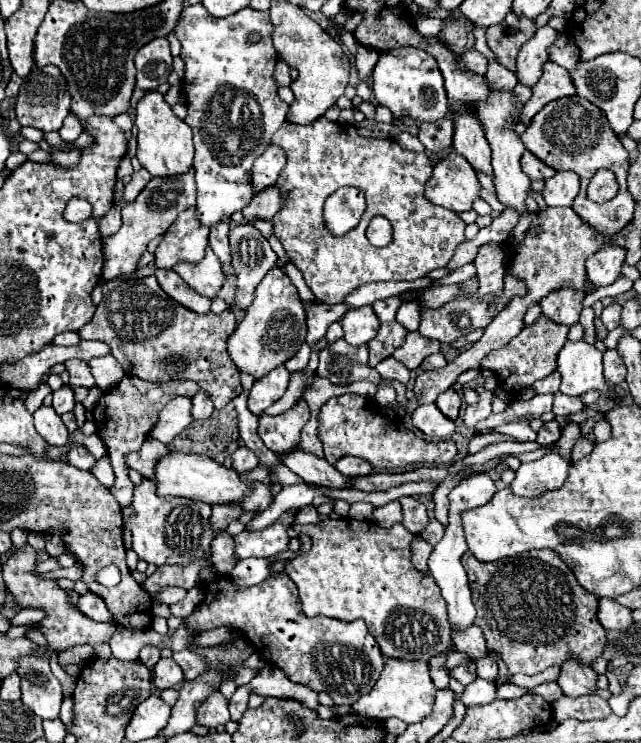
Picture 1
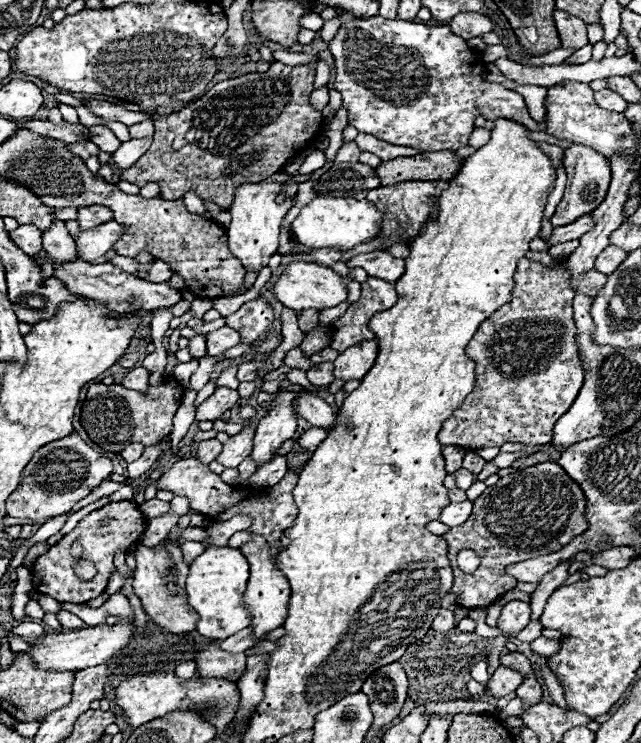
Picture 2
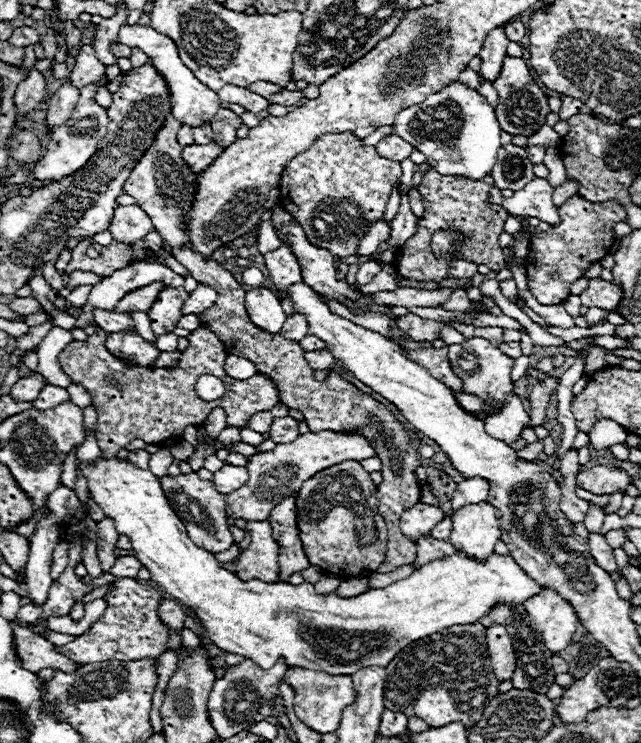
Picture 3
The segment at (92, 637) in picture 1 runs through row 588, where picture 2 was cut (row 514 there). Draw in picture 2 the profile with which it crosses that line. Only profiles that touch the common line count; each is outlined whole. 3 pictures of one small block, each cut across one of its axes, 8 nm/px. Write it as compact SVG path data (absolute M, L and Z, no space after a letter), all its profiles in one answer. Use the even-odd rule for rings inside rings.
M76 432L68 438L48 442L26 464L18 488L6 500L6 512L12 518L30 518L44 522L54 516L62 516L74 508L76 502L86 498L92 488L104 482L112 474L112 460L92 450Z

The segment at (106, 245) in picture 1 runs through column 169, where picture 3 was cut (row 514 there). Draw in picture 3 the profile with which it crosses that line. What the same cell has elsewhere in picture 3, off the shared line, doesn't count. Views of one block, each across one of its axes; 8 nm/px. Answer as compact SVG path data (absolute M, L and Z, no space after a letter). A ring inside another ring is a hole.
M192 472L192 474L180 474L176 478L164 476L160 478L160 484L162 484L164 494L168 496L172 510L178 514L178 518L182 518L196 546L202 546L204 550L210 550L212 554L224 552L232 546L234 540L230 534L230 520L226 514L226 496L220 494L212 482L200 480L198 474Z

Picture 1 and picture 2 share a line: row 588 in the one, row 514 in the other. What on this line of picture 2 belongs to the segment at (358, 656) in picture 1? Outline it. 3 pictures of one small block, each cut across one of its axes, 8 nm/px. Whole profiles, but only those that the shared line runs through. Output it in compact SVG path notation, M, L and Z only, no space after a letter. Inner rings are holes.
M306 448L294 450L292 458L288 462L286 476L276 486L270 486L264 490L252 490L252 494L248 494L248 488L234 488L234 486L222 482L220 476L210 472L210 468L194 456L178 460L172 468L168 468L160 476L160 480L156 484L156 490L168 490L168 492L174 492L176 496L186 496L190 500L192 510L206 514L212 520L226 522L228 518L232 518L236 514L252 516L252 526L248 528L252 532L252 540L242 544L240 552L250 562L250 580L246 586L244 604L252 612L252 626L254 626L256 644L262 642L262 636L266 632L282 626L282 622L286 618L286 604L290 600L290 586L288 586L288 580L282 574L282 570L274 564L274 558L276 558L278 550L282 550L290 544L290 540L286 538L286 530L292 528L292 524L296 522L296 502L292 498L292 490L298 482L298 470L302 468L302 464L308 462L310 456L312 456L312 452Z

